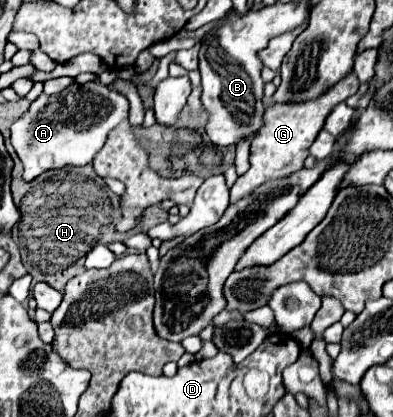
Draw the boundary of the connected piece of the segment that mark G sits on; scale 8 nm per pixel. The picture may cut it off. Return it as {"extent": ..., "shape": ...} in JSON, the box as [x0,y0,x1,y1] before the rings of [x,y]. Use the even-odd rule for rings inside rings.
{"extent":[230,73,360,203],"shape":[[[354,73],[344,77],[338,85],[334,85],[330,91],[326,91],[322,97],[306,101],[306,103],[278,103],[268,107],[263,115],[263,126],[251,139],[250,169],[236,179],[236,183],[230,189],[230,203],[236,203],[238,199],[250,195],[250,191],[258,189],[262,183],[270,179],[282,179],[286,175],[292,175],[294,171],[300,171],[304,167],[304,159],[308,157],[308,149],[314,143],[316,135],[322,131],[326,115],[340,103],[346,101],[350,95],[358,91],[360,81]]]}

